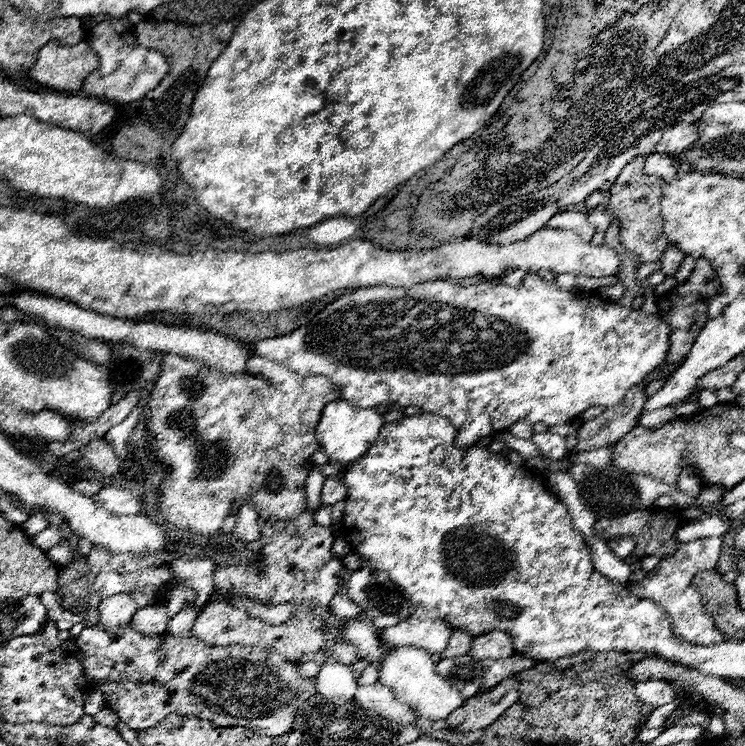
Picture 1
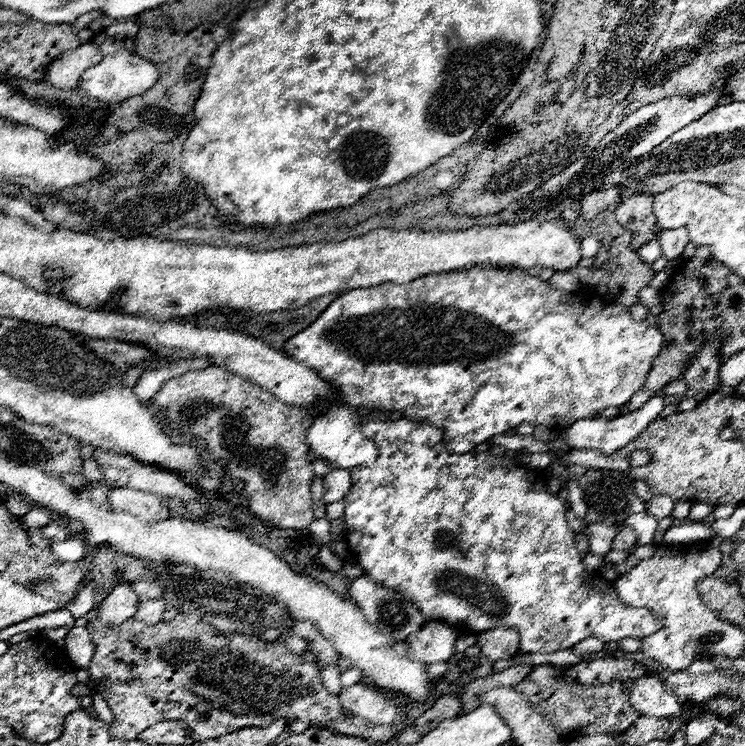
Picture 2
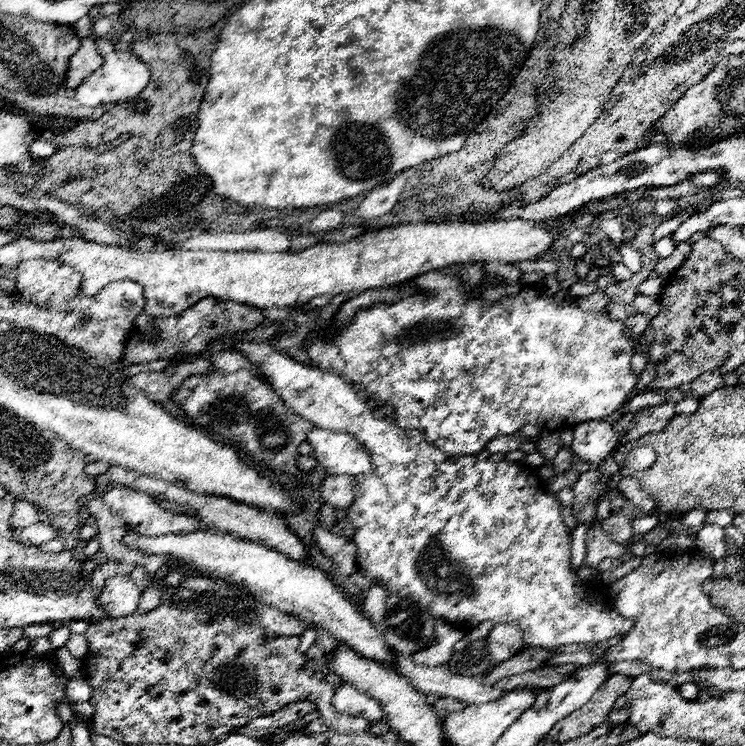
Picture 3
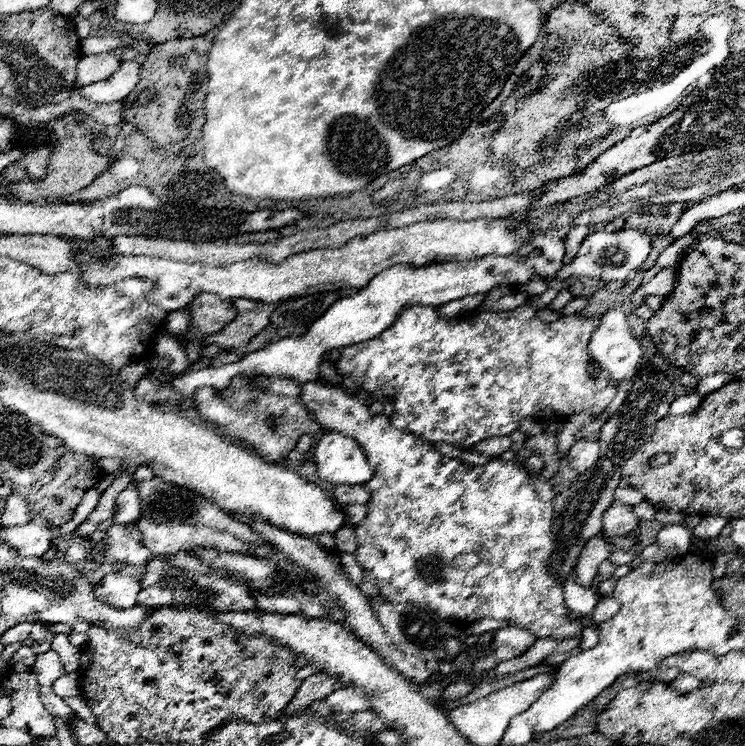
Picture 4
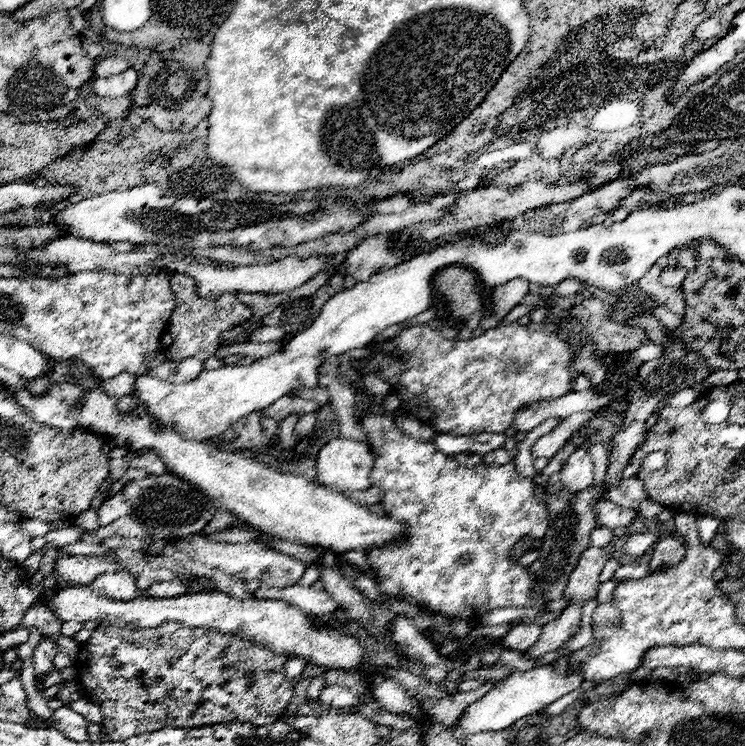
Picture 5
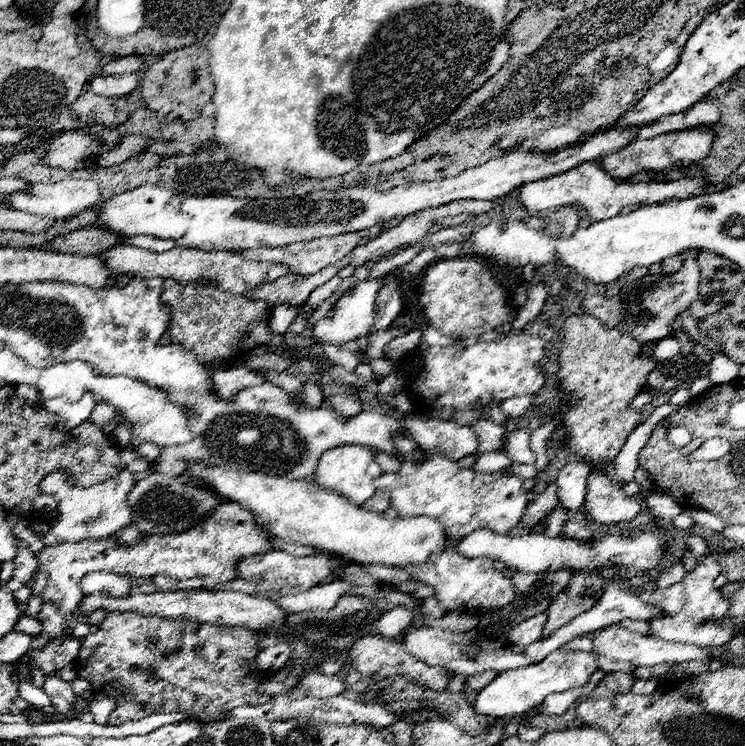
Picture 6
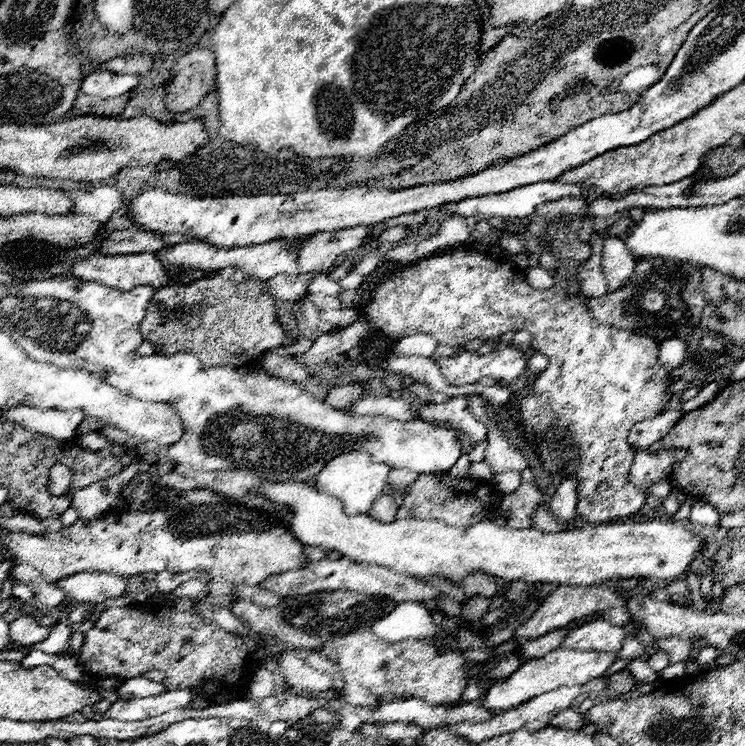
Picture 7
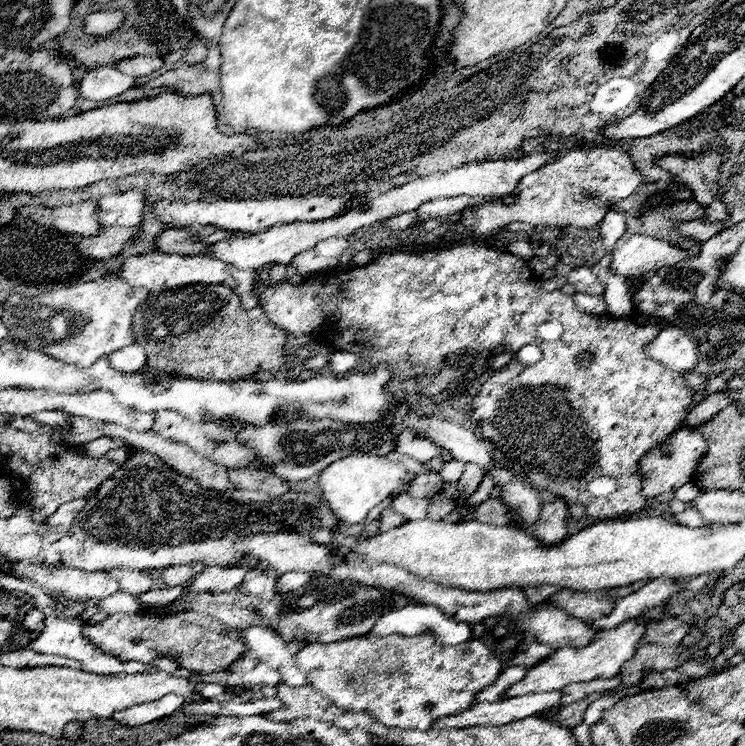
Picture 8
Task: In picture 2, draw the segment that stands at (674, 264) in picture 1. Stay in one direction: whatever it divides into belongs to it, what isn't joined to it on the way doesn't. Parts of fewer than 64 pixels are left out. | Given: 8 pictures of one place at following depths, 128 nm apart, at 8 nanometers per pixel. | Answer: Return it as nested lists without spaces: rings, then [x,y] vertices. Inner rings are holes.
[[[676,228],[676,230],[664,230],[660,234],[660,248],[662,248],[662,256],[670,262],[674,258],[678,258],[688,242],[688,232],[686,228]]]

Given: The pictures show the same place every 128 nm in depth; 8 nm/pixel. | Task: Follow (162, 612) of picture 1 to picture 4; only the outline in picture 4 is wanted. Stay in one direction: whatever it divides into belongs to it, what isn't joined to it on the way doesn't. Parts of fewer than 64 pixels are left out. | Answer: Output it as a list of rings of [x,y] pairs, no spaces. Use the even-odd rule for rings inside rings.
[[[148,586],[142,588],[142,592],[138,594],[138,606],[142,608],[160,608],[160,606],[170,606],[172,604],[172,592],[168,588],[156,588],[156,586]]]

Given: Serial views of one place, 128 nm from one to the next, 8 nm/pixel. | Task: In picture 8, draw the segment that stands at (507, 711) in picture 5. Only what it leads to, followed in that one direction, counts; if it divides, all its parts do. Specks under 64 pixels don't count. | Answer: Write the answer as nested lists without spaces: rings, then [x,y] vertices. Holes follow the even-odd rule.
[[[638,616],[630,622],[624,622],[620,628],[600,630],[596,638],[592,640],[592,644],[588,644],[586,648],[562,648],[562,650],[552,652],[546,660],[528,668],[526,676],[518,684],[506,690],[504,698],[516,698],[516,696],[526,696],[526,694],[536,694],[536,692],[552,692],[552,690],[562,690],[568,684],[616,676],[622,664],[636,654],[638,640],[644,636],[644,624],[646,622]]]

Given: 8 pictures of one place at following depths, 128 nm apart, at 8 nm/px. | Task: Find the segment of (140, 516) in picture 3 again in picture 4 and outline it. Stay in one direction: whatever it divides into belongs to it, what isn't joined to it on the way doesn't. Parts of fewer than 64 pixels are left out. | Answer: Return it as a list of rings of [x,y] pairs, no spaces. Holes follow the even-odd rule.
[[[142,516],[136,522],[142,544],[154,554],[174,554],[192,546],[214,546],[218,550],[244,550],[250,548],[224,532],[216,532],[204,524],[168,524],[168,522],[154,522],[148,516]]]

